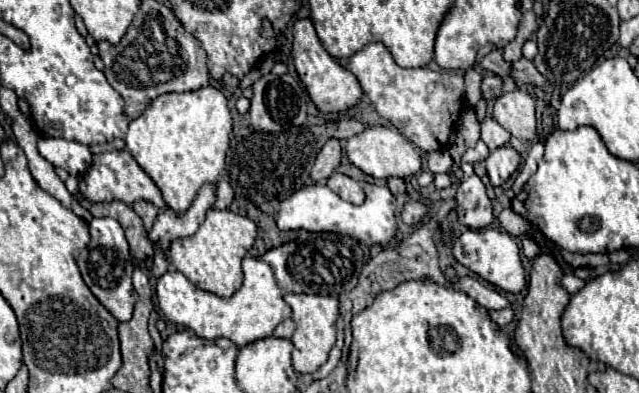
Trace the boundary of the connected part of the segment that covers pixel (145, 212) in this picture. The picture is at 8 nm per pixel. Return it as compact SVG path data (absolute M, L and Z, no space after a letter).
M136 201L136 203L132 205L132 209L134 209L134 211L138 213L138 217L142 219L144 229L150 231L150 229L152 229L152 223L154 223L154 219L156 219L156 215L158 215L158 209L156 209L152 203L148 203L148 201Z

